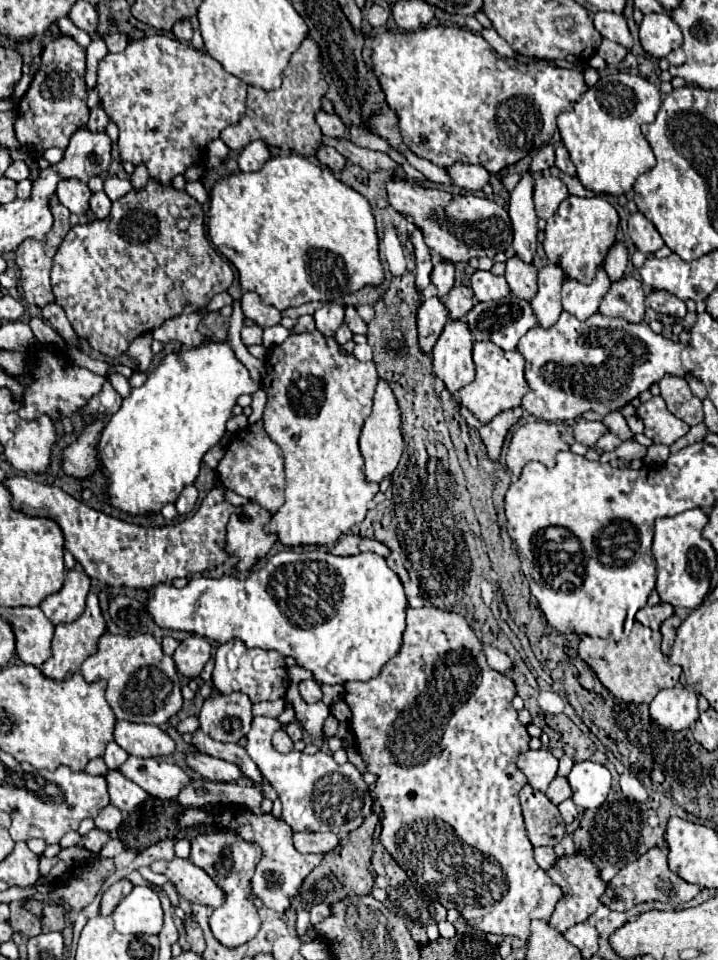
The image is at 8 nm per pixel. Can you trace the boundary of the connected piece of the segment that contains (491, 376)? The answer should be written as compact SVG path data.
M475 342L473 362L477 368L477 376L471 384L459 390L457 396L461 406L465 406L483 424L491 422L503 410L521 406L521 398L529 392L529 386L523 376L525 358L517 350L505 352L505 350L499 350L499 346L495 346L493 342Z

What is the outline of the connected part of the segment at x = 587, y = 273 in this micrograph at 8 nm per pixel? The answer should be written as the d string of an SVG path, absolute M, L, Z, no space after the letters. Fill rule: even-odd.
M569 196L557 208L553 218L547 222L543 248L547 252L547 258L553 264L561 266L569 278L579 280L583 284L591 284L597 268L603 266L609 248L615 244L617 228L619 228L619 214L605 198Z

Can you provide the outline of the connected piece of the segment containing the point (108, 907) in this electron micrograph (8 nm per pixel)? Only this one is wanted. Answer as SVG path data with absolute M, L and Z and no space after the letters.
M119 880L119 882L115 882L109 890L103 892L103 898L101 898L101 914L103 914L103 916L109 916L109 914L117 908L117 904L119 904L131 890L133 890L133 884L131 884L129 880Z

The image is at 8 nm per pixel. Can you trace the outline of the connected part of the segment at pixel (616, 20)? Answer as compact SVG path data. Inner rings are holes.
M595 12L595 28L603 38L621 44L623 48L633 48L633 36L627 26L627 18L617 12Z

